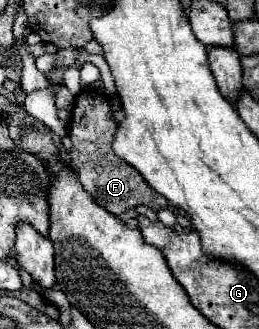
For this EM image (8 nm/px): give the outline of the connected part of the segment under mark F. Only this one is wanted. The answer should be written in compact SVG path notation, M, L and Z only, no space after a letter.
M83 89L77 95L69 121L69 137L73 141L73 149L69 151L69 157L77 169L81 185L95 197L95 201L101 207L105 207L113 215L121 215L129 209L135 209L137 205L147 205L155 211L165 209L167 199L155 193L133 165L125 163L121 157L115 155L111 147L115 133L117 133L117 121L113 121L113 111L107 97L99 91Z

